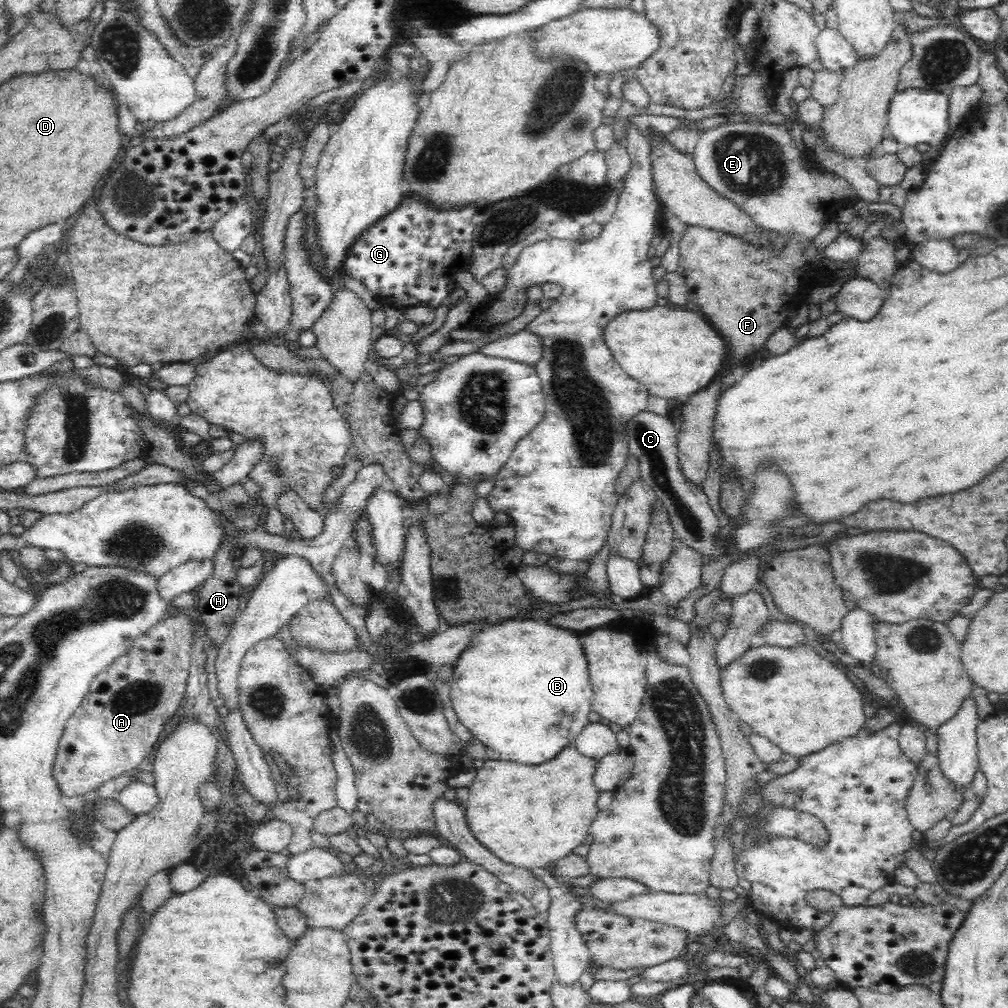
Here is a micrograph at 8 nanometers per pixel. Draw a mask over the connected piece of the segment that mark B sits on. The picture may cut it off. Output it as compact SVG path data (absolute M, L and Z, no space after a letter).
M510 618L500 623L492 624L490 627L485 627L480 634L476 634L470 640L470 644L461 653L459 660L455 664L455 670L451 676L449 697L458 721L472 733L472 736L478 738L484 746L496 750L502 760L514 761L528 766L538 766L548 762L548 760L552 760L552 758L556 758L556 755L560 754L564 748L575 744L576 737L589 724L589 716L592 711L593 691L592 687L590 687L590 678L587 670L588 662L586 657L584 657L584 650L580 646L579 639L579 634L556 626L550 626L544 620L532 620L532 618Z

